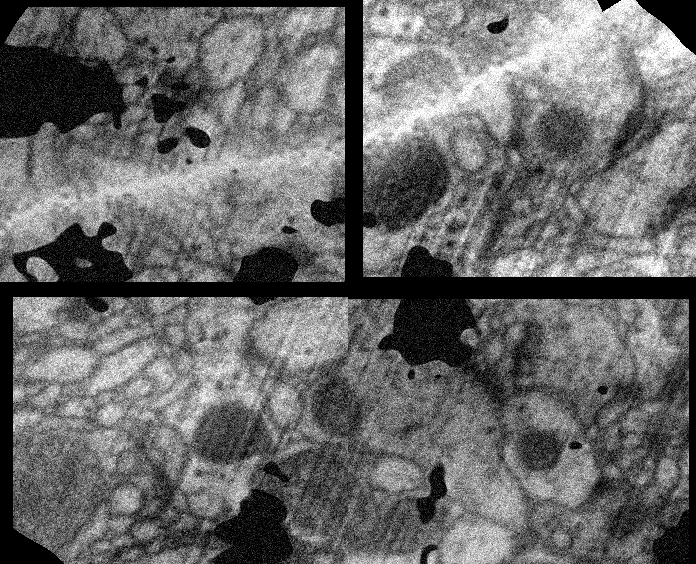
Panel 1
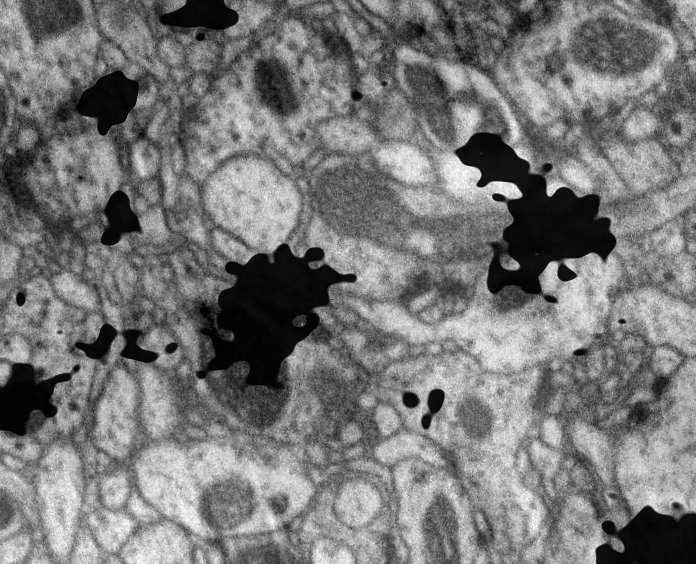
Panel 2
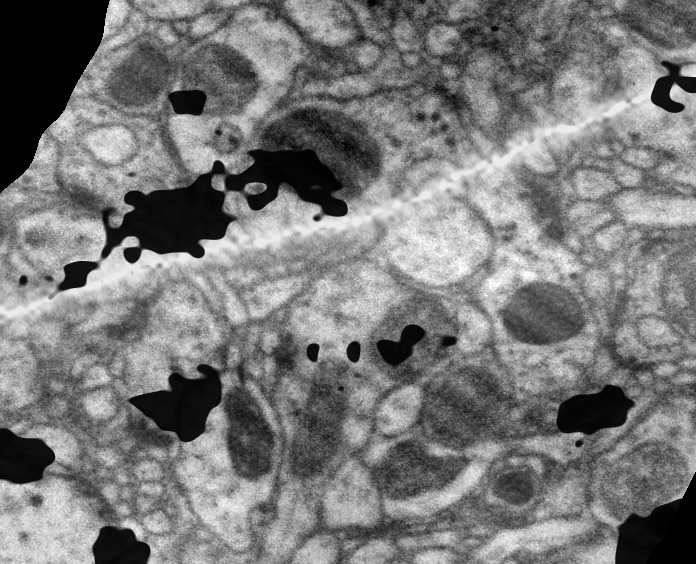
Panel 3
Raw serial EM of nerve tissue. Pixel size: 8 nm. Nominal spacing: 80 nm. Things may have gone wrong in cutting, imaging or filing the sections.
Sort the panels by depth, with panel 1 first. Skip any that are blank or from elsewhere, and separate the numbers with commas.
1, 3, 2

